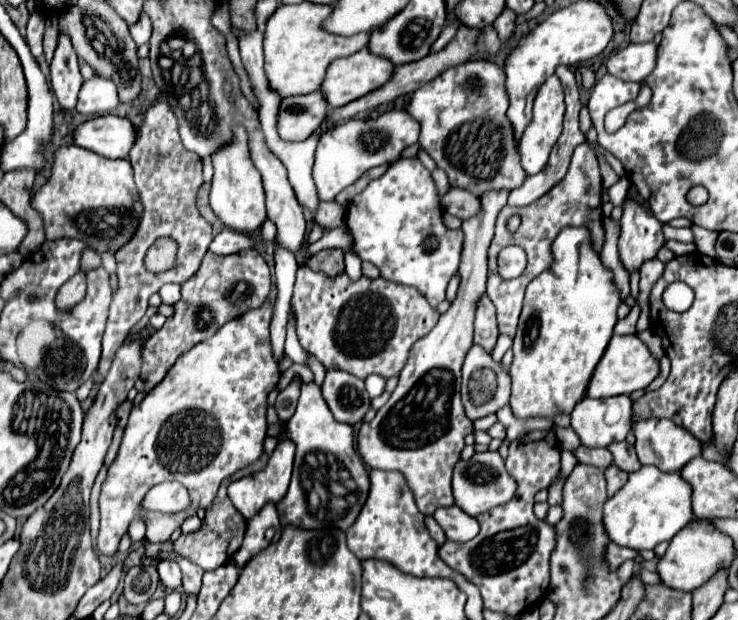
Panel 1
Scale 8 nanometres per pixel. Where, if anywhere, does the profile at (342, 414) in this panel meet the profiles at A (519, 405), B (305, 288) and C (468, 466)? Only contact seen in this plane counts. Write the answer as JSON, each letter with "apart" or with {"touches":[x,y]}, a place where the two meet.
{"A":"apart","B":{"touches":[346,372]},"C":"apart"}

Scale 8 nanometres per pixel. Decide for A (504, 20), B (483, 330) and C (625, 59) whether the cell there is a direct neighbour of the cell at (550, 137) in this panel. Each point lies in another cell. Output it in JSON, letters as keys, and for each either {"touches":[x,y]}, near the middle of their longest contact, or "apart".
{"A":"apart","B":"apart","C":"apart"}

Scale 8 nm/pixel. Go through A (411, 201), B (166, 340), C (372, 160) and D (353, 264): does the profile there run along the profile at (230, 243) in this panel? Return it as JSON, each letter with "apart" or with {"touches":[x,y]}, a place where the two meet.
{"A":"apart","B":{"touches":[230,254]},"C":"apart","D":"apart"}

